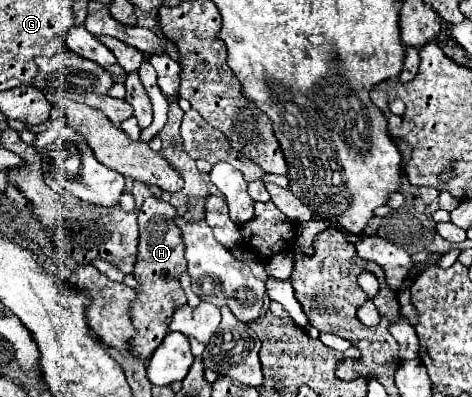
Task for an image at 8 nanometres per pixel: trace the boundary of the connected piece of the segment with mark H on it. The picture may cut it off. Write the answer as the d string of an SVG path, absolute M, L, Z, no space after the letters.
M146 198L142 208L138 210L138 260L134 264L134 278L138 280L136 300L130 306L130 322L134 324L136 334L130 338L130 352L138 360L148 360L152 352L160 346L164 336L168 334L168 324L172 320L172 312L186 304L184 290L180 286L180 274L186 270L184 244L178 226L174 226L176 208L164 204L158 198Z

